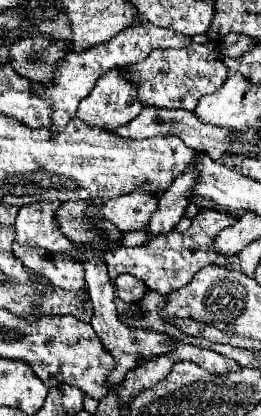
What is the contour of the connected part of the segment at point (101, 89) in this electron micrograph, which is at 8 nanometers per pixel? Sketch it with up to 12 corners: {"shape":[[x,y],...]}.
{"shape":[[117,69],[79,103],[77,119],[115,131],[143,105]]}

